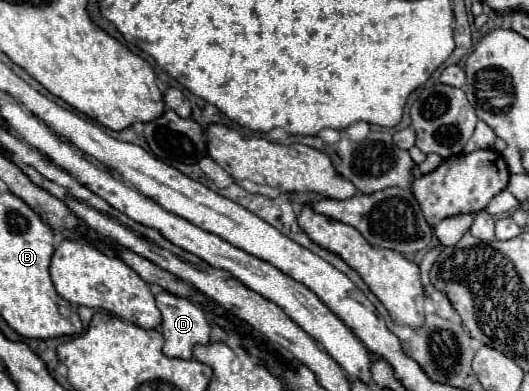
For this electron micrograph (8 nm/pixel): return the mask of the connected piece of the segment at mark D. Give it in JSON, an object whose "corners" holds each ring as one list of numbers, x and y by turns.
{"corners":[[161,292,157,296,157,308,163,314,165,356,191,360,195,344,209,344,211,324,201,306,171,292]]}

